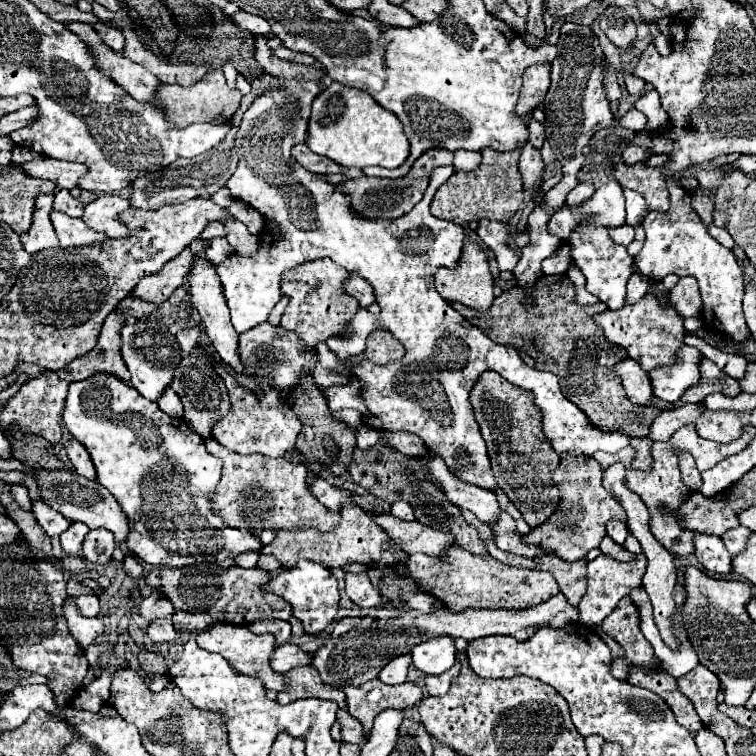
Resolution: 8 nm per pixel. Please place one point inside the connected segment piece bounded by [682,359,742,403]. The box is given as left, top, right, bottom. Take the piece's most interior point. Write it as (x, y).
(713, 380)

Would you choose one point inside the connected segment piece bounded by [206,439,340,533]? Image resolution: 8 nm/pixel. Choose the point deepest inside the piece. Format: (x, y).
(255, 491)

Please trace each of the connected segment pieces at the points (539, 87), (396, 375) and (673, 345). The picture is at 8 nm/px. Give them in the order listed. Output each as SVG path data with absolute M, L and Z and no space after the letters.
M536 63L524 71L524 85L516 113L520 117L530 117L532 111L544 101L550 87L550 63Z
M282 79L282 87L274 87L272 91L266 91L260 97L256 97L254 109L248 109L248 113L244 113L244 119L238 127L236 153L238 153L240 161L238 161L234 175L228 179L226 185L228 185L234 199L242 199L250 207L260 211L264 217L278 221L281 234L274 234L274 238L268 236L261 238L262 249L254 257L240 257L234 253L216 267L220 281L222 281L222 287L224 287L224 297L226 297L230 315L232 315L232 325L238 333L244 333L246 329L252 329L252 327L260 325L262 321L266 321L270 311L274 309L274 305L282 298L280 288L282 271L286 271L302 261L330 257L334 263L338 263L346 271L356 273L362 279L366 279L374 287L376 301L378 301L382 311L377 315L371 315L366 309L360 308L348 323L348 331L344 335L334 335L334 339L326 339L328 347L338 355L338 359L342 359L346 363L346 357L358 355L366 349L364 341L374 329L386 327L396 339L402 341L402 345L406 347L406 355L402 361L390 363L384 367L370 365L368 361L362 361L358 367L352 367L346 363L348 373L350 373L348 385L334 385L334 387L322 389L326 399L328 399L330 411L338 411L338 409L346 409L346 407L358 409L362 413L362 421L378 431L388 429L392 433L404 431L404 433L418 435L426 443L428 449L432 449L434 453L438 453L444 459L446 467L450 467L450 471L454 471L454 475L458 475L458 479L464 479L466 483L472 483L478 487L488 487L488 489L496 491L502 511L510 513L518 525L518 533L526 535L530 529L528 523L522 517L518 517L518 509L510 503L506 493L494 481L490 459L486 455L486 443L480 435L480 427L474 419L474 411L470 409L468 393L482 371L492 369L492 371L500 373L502 377L506 377L510 383L514 383L526 391L532 391L536 405L544 413L542 425L554 425L554 435L576 435L576 451L584 451L584 455L592 455L598 449L608 451L608 453L618 453L622 447L630 445L632 437L622 433L622 431L598 431L598 427L594 427L590 423L590 419L586 419L586 413L562 395L560 385L558 385L558 377L554 373L528 367L514 347L502 347L502 345L494 343L492 339L488 339L476 325L468 323L450 303L446 303L438 295L438 291L434 287L434 271L440 265L454 267L458 263L463 247L464 229L452 221L434 217L430 213L430 203L432 203L432 197L438 191L438 187L450 179L450 175L454 173L454 167L438 167L432 171L430 185L428 185L422 201L410 213L406 213L398 219L364 219L350 205L350 195L346 195L344 191L338 191L338 185L330 183L324 175L314 175L312 171L306 171L304 167L298 167L294 163L294 157L290 155L290 151L294 145L298 145L306 139L310 105L318 93L320 93L320 81L316 81L316 79L312 79L312 81Z
M646 293L634 305L624 305L618 311L598 313L594 315L594 321L604 329L608 341L622 345L628 351L628 357L638 361L646 371L652 371L654 367L672 367L678 363L678 351L684 347L686 335L686 329L682 327L684 317L678 315L672 305L662 307L656 295Z

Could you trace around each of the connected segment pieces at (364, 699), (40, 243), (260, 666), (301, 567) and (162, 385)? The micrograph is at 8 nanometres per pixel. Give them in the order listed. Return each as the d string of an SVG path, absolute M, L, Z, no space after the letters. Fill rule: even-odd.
M378 677L370 679L362 687L344 687L348 711L362 723L364 731L372 729L372 721L384 709L406 711L424 699L424 691L412 683L404 681L400 685L386 685Z
M38 195L38 199L36 199L32 227L24 235L24 249L30 255L34 255L46 247L58 247L58 237L50 223L52 199L54 199L54 195Z
M216 623L210 631L200 633L196 637L196 643L206 649L206 651L216 651L222 657L226 657L230 661L230 665L234 665L240 673L246 675L256 675L262 679L262 683L266 685L266 689L274 689L274 691L284 691L286 689L286 679L282 673L274 671L270 667L270 651L274 651L278 647L274 635L264 633L264 635L254 635L246 625L230 625L230 623Z
M298 561L296 567L286 569L284 573L280 573L278 577L272 577L270 583L266 585L268 591L280 595L284 601L292 603L294 607L294 617L298 617L304 625L304 631L310 635L316 635L320 631L324 631L328 627L328 623L332 619L336 619L336 611L338 611L338 579L332 575L332 571L328 567L322 567L320 563L314 561Z
M154 319L128 323L122 329L122 357L128 365L128 371L132 375L132 385L150 401L158 401L162 397L162 391L170 387L170 379L174 379L174 367L178 367L178 361L182 359L182 349L176 341L176 337L156 323Z

